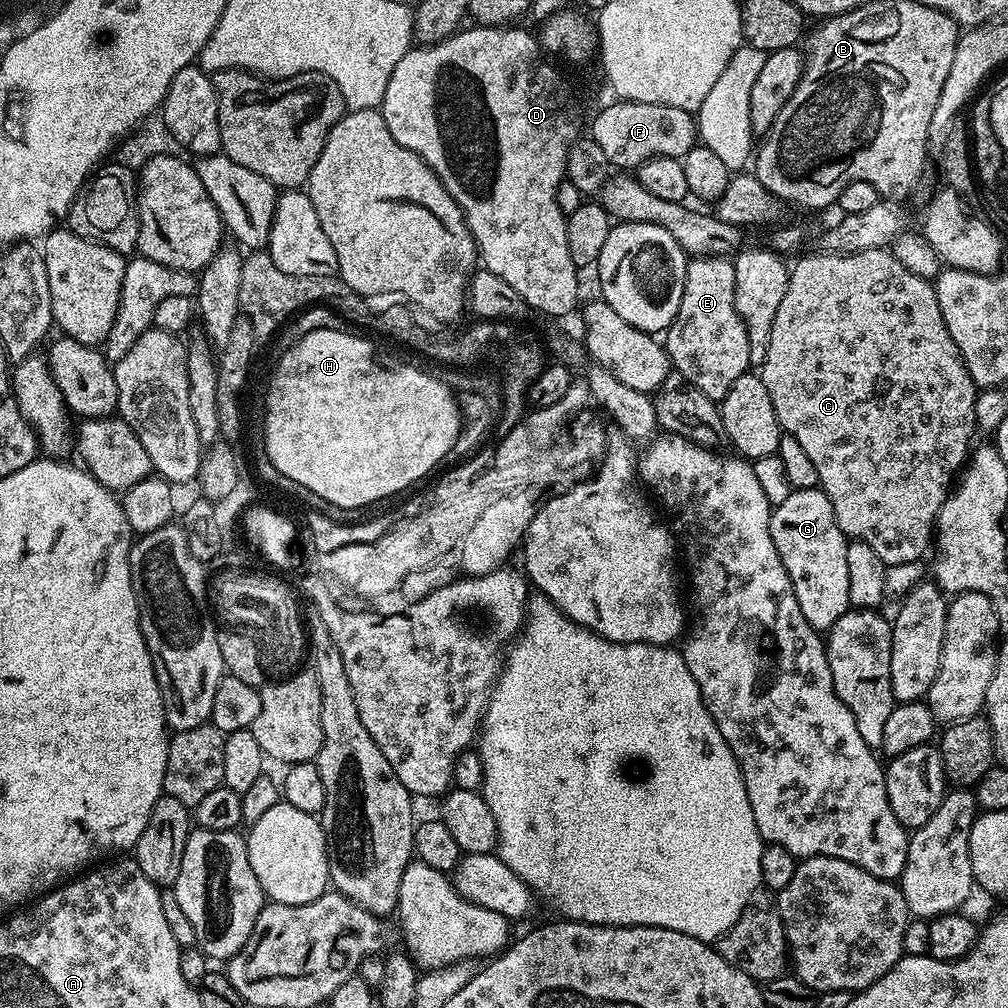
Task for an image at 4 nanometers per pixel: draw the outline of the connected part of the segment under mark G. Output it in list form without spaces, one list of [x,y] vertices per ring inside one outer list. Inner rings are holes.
[[[818,486],[793,489],[785,502],[773,507],[771,537],[786,568],[786,574],[790,574],[790,586],[794,586],[794,598],[798,598],[798,606],[806,622],[810,622],[810,626],[817,632],[827,633],[828,629],[834,626],[834,622],[842,618],[842,614],[850,611],[850,573],[847,559],[847,548],[850,542],[837,525],[829,496]]]

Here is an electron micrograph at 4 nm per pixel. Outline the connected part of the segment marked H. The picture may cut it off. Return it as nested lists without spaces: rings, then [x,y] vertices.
[[[344,328],[328,330],[314,330],[307,333],[300,340],[289,345],[288,349],[279,353],[280,361],[272,372],[272,381],[268,384],[268,393],[264,396],[264,452],[263,455],[286,478],[294,478],[298,486],[306,486],[306,490],[314,490],[318,498],[326,498],[334,506],[343,508],[367,509],[374,502],[385,500],[387,496],[399,497],[400,492],[407,490],[411,484],[419,482],[423,476],[428,476],[444,459],[452,455],[452,447],[458,438],[462,427],[460,407],[456,405],[456,392],[448,388],[436,376],[424,372],[424,368],[417,366],[412,372],[380,372],[380,368],[372,368],[372,360],[368,360],[368,340],[360,344],[360,334]]]

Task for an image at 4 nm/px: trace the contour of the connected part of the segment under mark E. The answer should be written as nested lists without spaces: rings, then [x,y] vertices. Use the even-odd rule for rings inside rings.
[[[698,256],[688,261],[688,269],[686,270],[686,278],[684,279],[684,289],[682,290],[682,302],[678,306],[678,314],[674,318],[674,322],[666,330],[666,347],[668,350],[668,359],[671,367],[677,373],[683,376],[689,385],[695,391],[701,392],[706,398],[719,402],[726,398],[727,391],[730,386],[734,386],[734,382],[738,382],[738,378],[742,378],[742,374],[749,371],[750,368],[750,338],[746,338],[746,326],[742,322],[742,318],[738,314],[738,310],[734,306],[734,263],[727,256]]]

